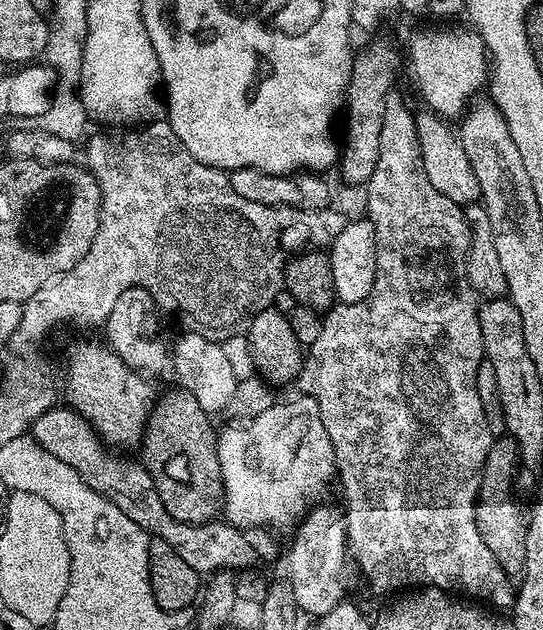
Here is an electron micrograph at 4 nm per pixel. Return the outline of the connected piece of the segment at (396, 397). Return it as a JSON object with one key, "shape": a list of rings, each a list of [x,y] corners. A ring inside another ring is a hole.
{"shape":[[[397,95],[387,99],[387,107],[383,115],[383,135],[379,138],[379,163],[375,163],[375,171],[367,183],[369,194],[365,197],[365,205],[369,208],[367,219],[375,227],[375,247],[377,248],[377,278],[366,301],[360,301],[348,307],[334,307],[324,314],[319,339],[307,347],[301,363],[299,378],[300,392],[311,396],[321,412],[323,427],[327,427],[327,435],[333,444],[333,463],[336,476],[341,476],[341,489],[345,492],[345,534],[347,549],[357,560],[365,581],[377,593],[405,591],[410,587],[432,587],[452,591],[464,595],[477,603],[484,603],[497,611],[512,610],[515,605],[515,585],[509,576],[499,567],[499,559],[491,555],[491,547],[479,535],[479,527],[475,519],[477,510],[477,492],[481,486],[481,469],[487,459],[487,451],[494,441],[487,427],[487,419],[483,411],[483,403],[479,403],[477,376],[479,367],[485,360],[483,335],[479,331],[478,294],[469,286],[467,276],[467,258],[469,255],[469,224],[465,221],[465,210],[456,205],[447,195],[435,191],[423,171],[421,148],[417,138],[417,119],[414,110],[409,110]]]}

